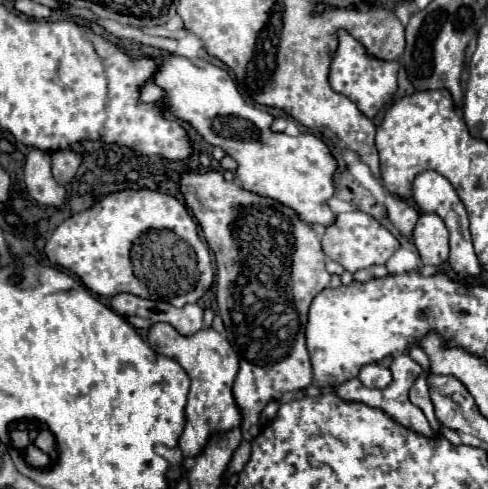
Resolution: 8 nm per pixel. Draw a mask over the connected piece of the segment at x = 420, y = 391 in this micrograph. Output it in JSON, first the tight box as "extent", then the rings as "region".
{"extent":[409,375,441,436],"region":[[[421,375],[411,387],[409,391],[409,399],[414,405],[418,406],[421,411],[423,411],[435,435],[441,436],[441,425],[439,421],[435,419],[434,407],[430,399],[429,388],[427,383],[425,383],[425,377],[423,377],[423,375]]]}

